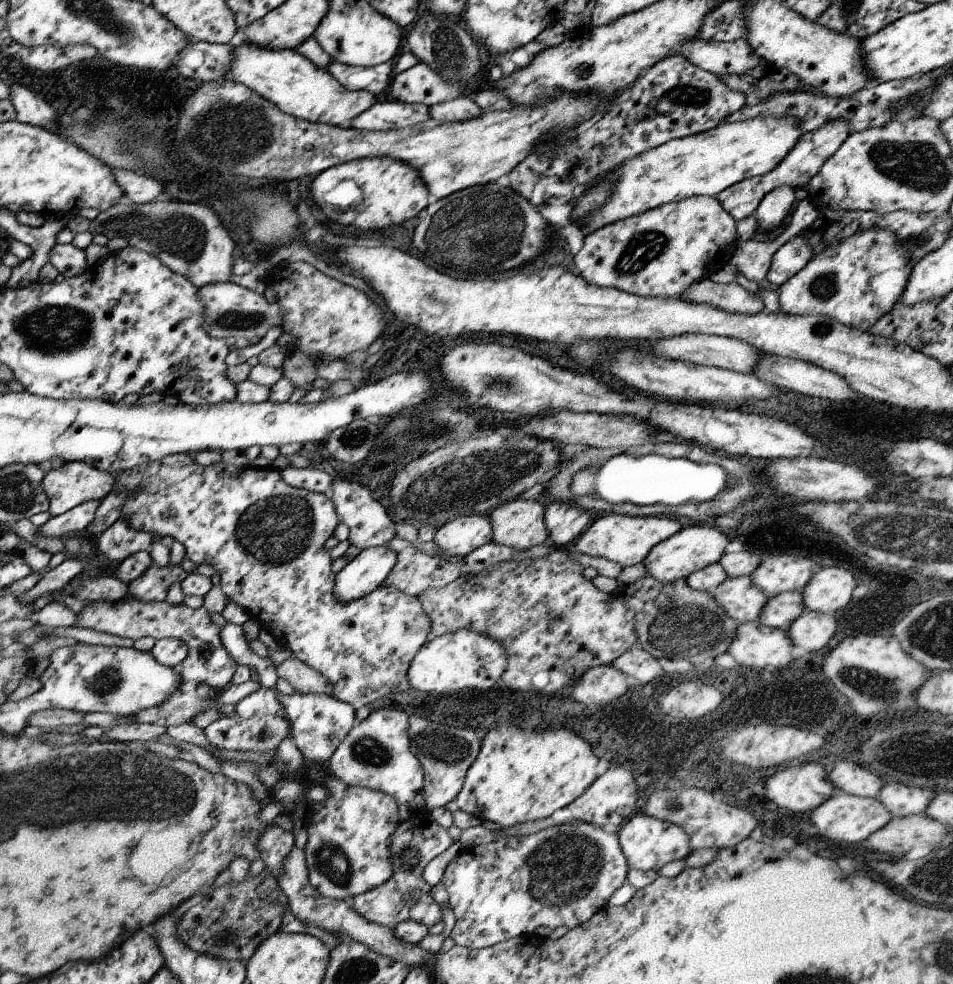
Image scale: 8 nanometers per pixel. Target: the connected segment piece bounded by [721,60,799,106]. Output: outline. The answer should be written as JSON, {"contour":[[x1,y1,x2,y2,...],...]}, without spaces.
{"contour":[[761,60,759,66,755,66,749,74,745,76,723,76,721,78,731,90,743,92,747,104,745,106,755,106,761,100,769,98,771,94,781,94,781,92,793,92,797,90,799,78,791,74,789,70,769,66,767,60]]}

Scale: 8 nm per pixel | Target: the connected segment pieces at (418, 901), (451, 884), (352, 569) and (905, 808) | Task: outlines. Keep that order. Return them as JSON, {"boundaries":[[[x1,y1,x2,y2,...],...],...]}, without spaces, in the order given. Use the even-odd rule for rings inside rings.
{"boundaries":[[[417,814,417,816,411,816,405,822,399,822,399,826,391,834,391,842,389,842,389,852,391,852,391,862,393,862,393,874,381,886,375,886,373,890,367,890,367,892,351,898,349,906,359,916,363,916,367,922,375,922,375,924,387,926,391,930,395,930,397,924,407,922,407,920,421,922,427,928,431,928,433,924,441,922,441,910,439,910,439,906,431,898,431,886,425,882,423,870,429,864,429,860,433,860,435,856,439,856,443,852,451,852,455,846,457,844,455,844,455,840,449,838,447,830,443,826,439,826,437,822,431,822,427,814],[407,848,415,848,415,852,419,854,417,864,411,866,409,870,405,870,401,866,401,854]],[[585,822,551,826,529,836,503,838,487,846,459,850,459,856,445,868,441,878,441,884,449,894,449,908,455,914,455,926,449,936,455,946,481,950,509,938,533,934,537,926,573,930,589,922,607,906,609,896,623,884,627,872,629,864,621,850,619,834,607,834,601,826]],[[385,546,361,550,349,564,345,564,333,578,333,596,335,602,351,604,373,590,383,586,383,580,395,566,397,554]],[[885,780,885,786,879,790,877,800,891,814,891,818,907,818,921,816,927,804,933,800,933,796,933,792]]]}

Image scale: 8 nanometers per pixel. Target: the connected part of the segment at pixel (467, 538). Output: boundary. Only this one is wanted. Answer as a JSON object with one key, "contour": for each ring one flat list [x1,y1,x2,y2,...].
{"contour":[[461,516,461,518,453,518,451,522,443,522,443,526,435,530,431,542,435,542,441,556,461,560,469,552,489,544,491,536,493,536,493,528,489,524,489,518]]}

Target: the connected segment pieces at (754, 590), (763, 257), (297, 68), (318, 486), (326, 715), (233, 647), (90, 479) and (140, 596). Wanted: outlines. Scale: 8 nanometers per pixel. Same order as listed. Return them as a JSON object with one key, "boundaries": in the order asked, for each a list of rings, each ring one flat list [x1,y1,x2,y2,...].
{"boundaries":[[[725,578,719,586,711,588,709,594,737,624,757,622,765,602,769,600,751,578]],[[809,198,801,200,797,204,797,208,793,208,789,224,781,230,783,234,777,234,775,240,747,240,747,242,739,242,735,254,731,256,731,264,749,280,749,282,761,282,765,280,769,268,771,268,771,260,775,256,775,252,787,244,787,240,795,238,801,230,807,230,817,218,819,218,819,210,815,210,817,206,813,206,813,202]],[[243,42,235,48,235,60,225,74,227,80,239,82,249,90,263,96,267,102,273,102,281,112,291,114,299,120,321,122,331,126,347,126,353,118,367,112,379,100,369,90,351,92,341,86,327,70,317,68,311,60,297,54,295,50,263,50]],[[285,466,281,470,281,476,289,486,309,490,315,494,325,494,333,486,333,478,327,472,321,472,317,468,301,470,301,468,293,468,293,466]],[[275,690,275,698,283,706,281,712,287,714,291,740,295,742,297,750,303,754,305,762,307,764,327,764,329,758,335,754,335,748,343,742,343,738,351,730,355,708,327,694,297,694,295,692,291,696,283,696,281,692]],[[225,624,219,630,221,630,219,632,221,642,223,642,225,650,229,652,229,656,237,662,237,666,249,666,253,670,253,678,261,684,261,688,275,690,275,680,279,678,277,670,275,670,277,666,273,666,269,658,261,658,249,650,243,626]],[[65,462,63,466,45,472,45,476,41,480,41,488,49,500,47,512,51,514,51,518,57,518,83,502,101,502,113,490,113,476,109,472,101,472,85,462]],[[155,562,149,566,151,568,141,578,127,584,129,592,125,598,137,598,139,602,163,602,169,584,181,584,187,578,187,572,183,572,181,566,171,566,171,562,165,568,157,568]]]}

